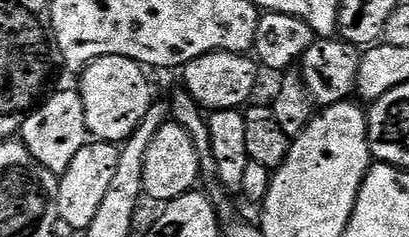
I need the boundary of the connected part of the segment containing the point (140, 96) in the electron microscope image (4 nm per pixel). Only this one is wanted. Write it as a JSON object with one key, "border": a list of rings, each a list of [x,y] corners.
{"border":[[[103,56],[85,66],[78,76],[78,91],[82,98],[82,110],[86,114],[89,137],[119,145],[134,134],[142,118],[146,118],[146,110],[150,110],[154,103],[152,84],[147,74],[145,65],[125,56]]]}

